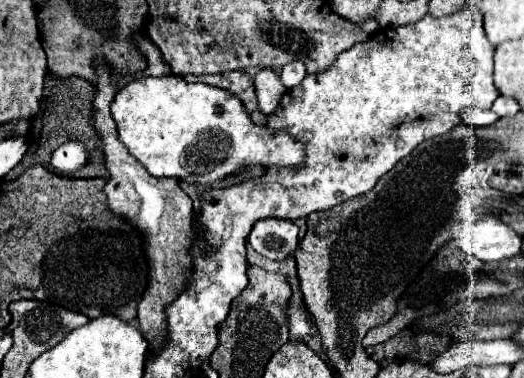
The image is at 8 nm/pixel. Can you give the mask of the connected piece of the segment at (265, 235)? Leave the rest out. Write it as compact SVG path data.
M263 218L253 226L249 242L259 254L271 260L283 260L297 250L299 228L291 220Z

